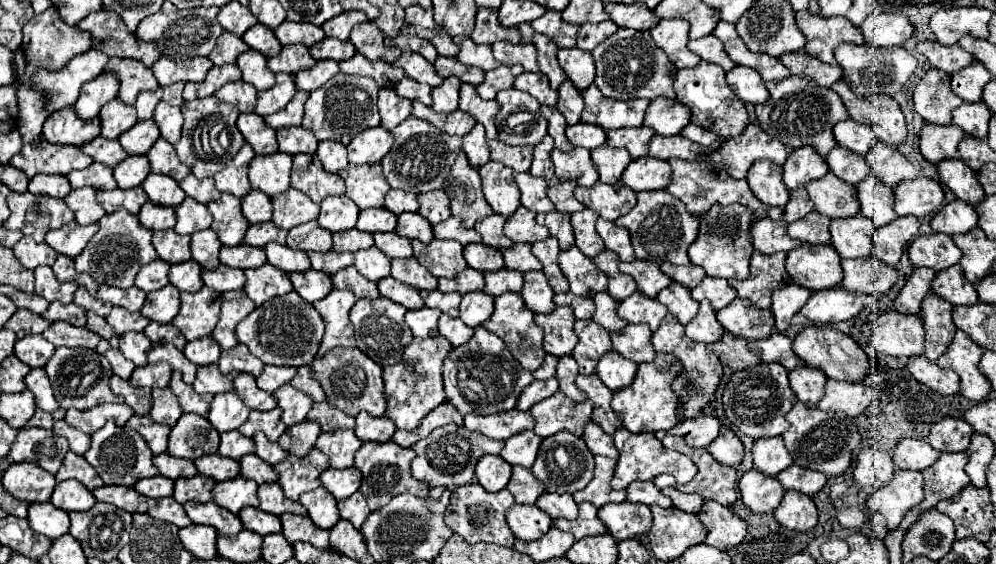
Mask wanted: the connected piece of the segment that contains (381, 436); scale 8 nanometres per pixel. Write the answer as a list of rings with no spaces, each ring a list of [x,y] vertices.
[[[361,411],[357,415],[357,427],[355,427],[355,435],[361,441],[389,441],[395,433],[395,423],[391,419],[387,419],[387,415],[381,417],[373,417],[365,411]]]

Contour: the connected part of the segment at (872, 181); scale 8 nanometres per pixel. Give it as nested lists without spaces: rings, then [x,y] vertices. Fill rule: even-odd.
[[[869,173],[859,185],[857,185],[857,195],[861,203],[861,213],[869,217],[875,227],[887,225],[893,219],[897,219],[897,213],[893,211],[893,189],[881,183],[873,173]]]

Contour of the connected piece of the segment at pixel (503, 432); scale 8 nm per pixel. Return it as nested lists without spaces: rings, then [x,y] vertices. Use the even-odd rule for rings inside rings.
[[[519,409],[485,415],[485,417],[467,413],[465,427],[469,431],[479,431],[493,439],[509,439],[509,435],[515,435],[517,431],[533,429],[533,415],[529,411],[519,411]]]

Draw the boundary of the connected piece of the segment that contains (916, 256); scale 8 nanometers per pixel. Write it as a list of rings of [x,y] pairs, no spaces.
[[[929,233],[917,237],[909,245],[907,253],[915,267],[929,267],[935,271],[947,269],[961,259],[961,251],[953,243],[953,239],[945,233]]]

